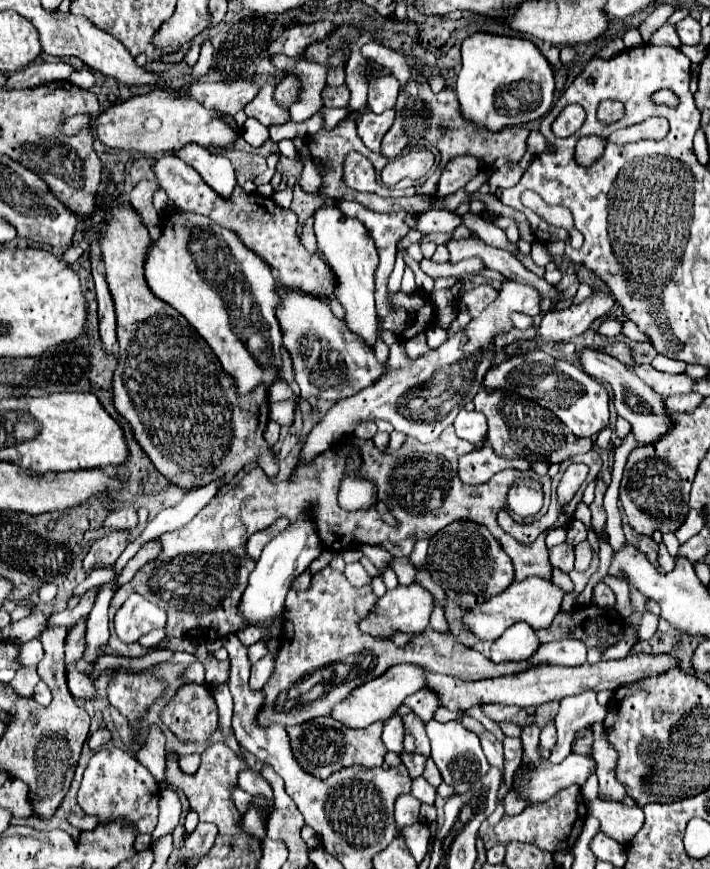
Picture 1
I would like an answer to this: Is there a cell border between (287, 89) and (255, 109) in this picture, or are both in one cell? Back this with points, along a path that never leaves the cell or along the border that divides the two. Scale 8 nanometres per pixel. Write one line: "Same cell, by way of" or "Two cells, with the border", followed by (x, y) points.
Two cells, with the border (276, 84), (276, 89), (273, 93), (274, 102), (277, 103), (278, 106), (285, 107), (286, 110), (289, 110)

